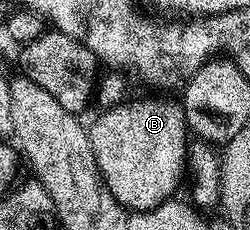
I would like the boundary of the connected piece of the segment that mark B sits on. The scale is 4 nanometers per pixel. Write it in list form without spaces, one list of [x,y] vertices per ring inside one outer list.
[[[125,100],[112,105],[88,129],[90,145],[107,189],[128,211],[144,212],[170,199],[185,174],[189,129],[180,101]]]

